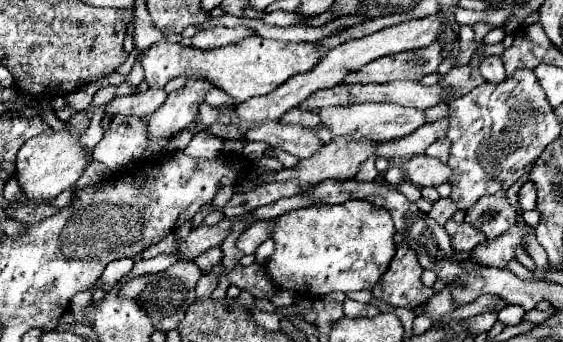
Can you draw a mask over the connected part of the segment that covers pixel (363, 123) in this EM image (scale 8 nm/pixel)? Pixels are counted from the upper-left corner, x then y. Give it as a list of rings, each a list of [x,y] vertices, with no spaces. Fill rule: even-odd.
[[[362,103],[362,105],[348,105],[348,107],[328,107],[318,111],[322,127],[328,127],[338,137],[352,137],[352,139],[372,139],[376,143],[380,141],[392,141],[406,137],[408,133],[414,133],[420,125],[424,125],[424,111],[420,109],[408,109],[392,103]]]

